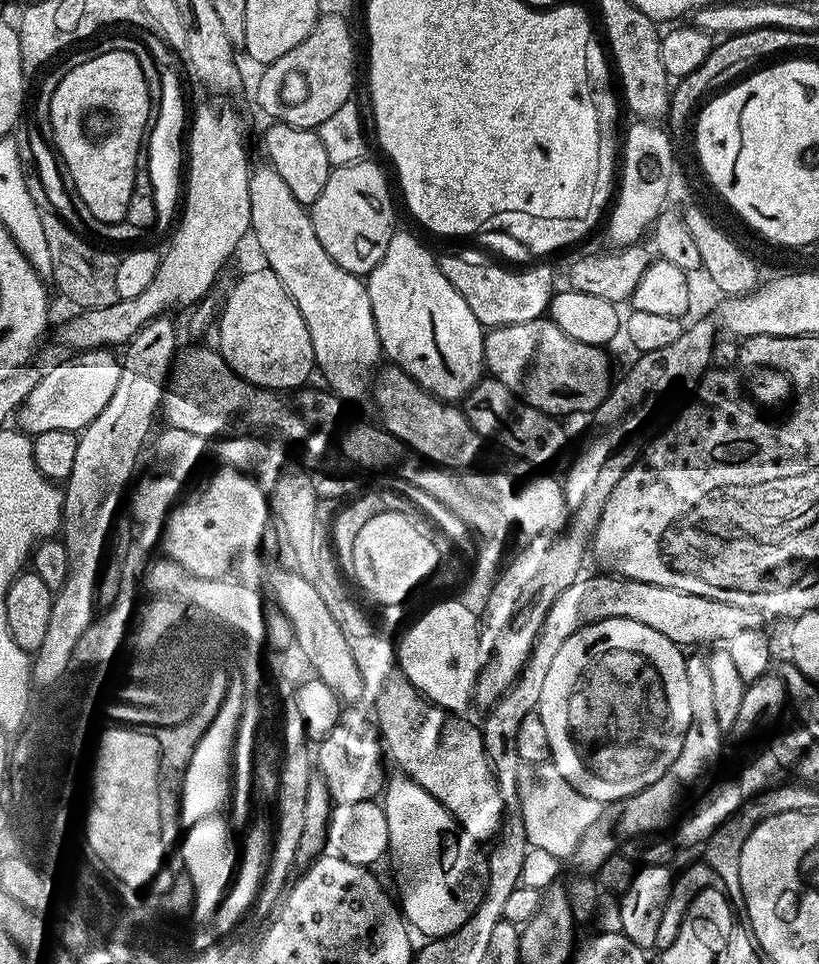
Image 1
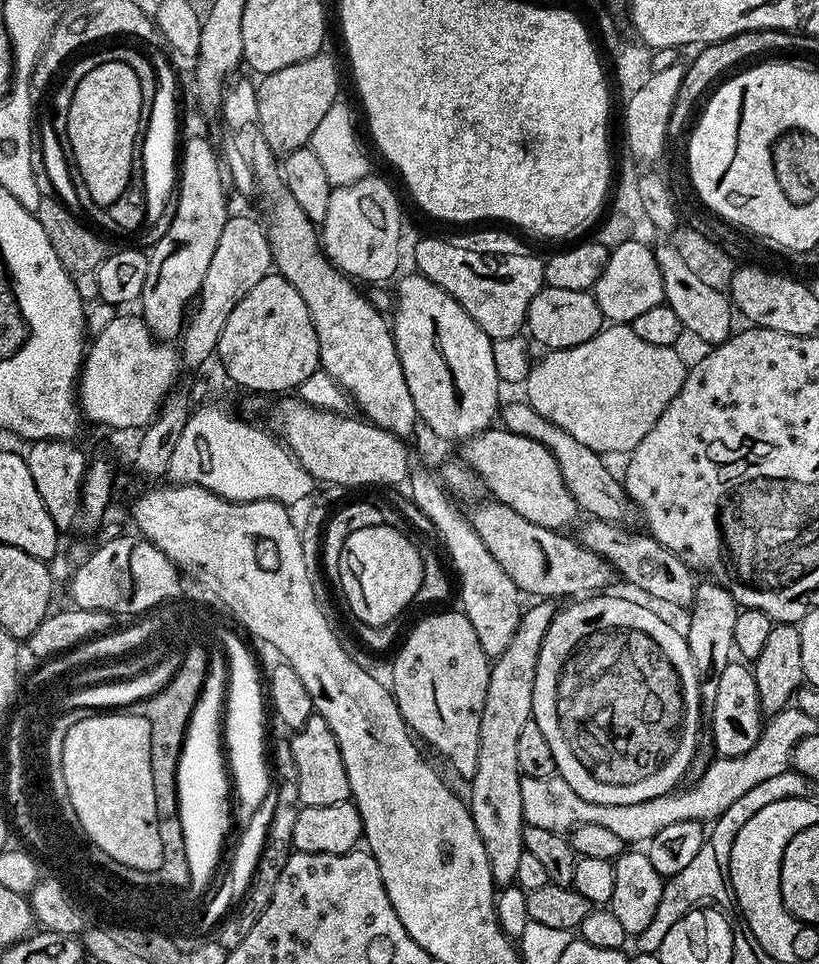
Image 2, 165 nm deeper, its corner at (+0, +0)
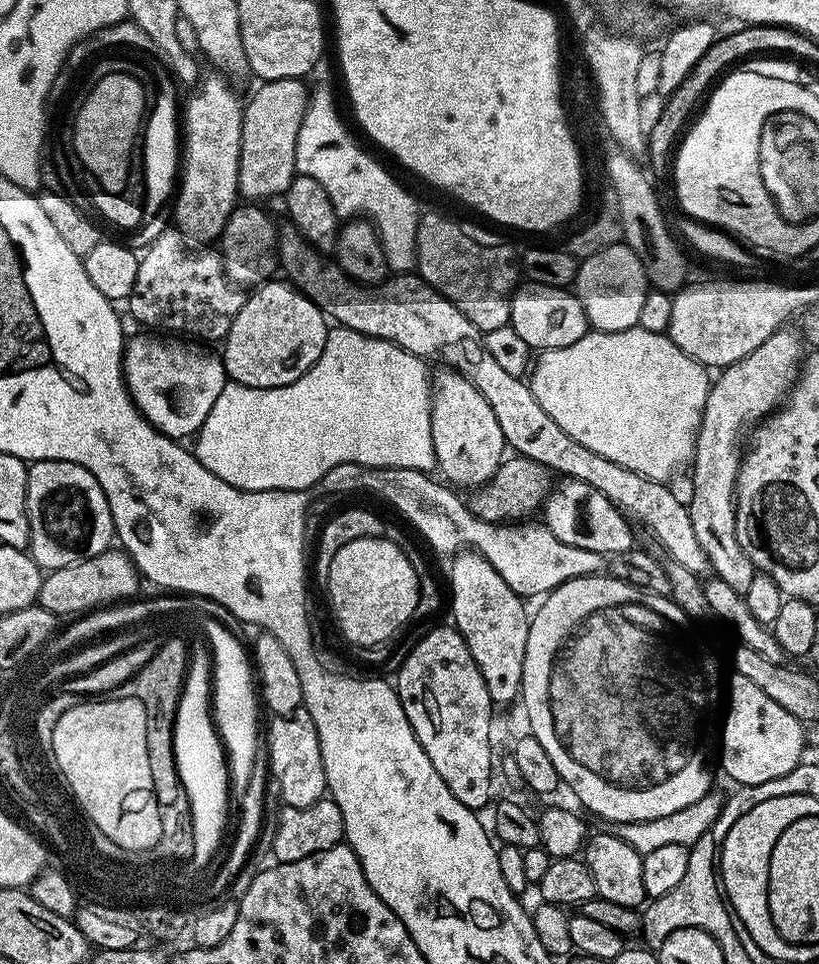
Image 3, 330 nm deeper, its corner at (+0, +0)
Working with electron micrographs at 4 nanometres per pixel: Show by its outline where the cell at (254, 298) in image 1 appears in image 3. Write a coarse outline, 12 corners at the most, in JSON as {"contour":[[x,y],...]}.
{"contour":[[287,279],[245,295],[222,342],[229,381],[298,382],[329,321]]}

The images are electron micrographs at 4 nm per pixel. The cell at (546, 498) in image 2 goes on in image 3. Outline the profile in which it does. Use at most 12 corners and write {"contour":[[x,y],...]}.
{"contour":[[565,479],[542,523],[582,550],[634,548],[633,525],[606,494]]}

